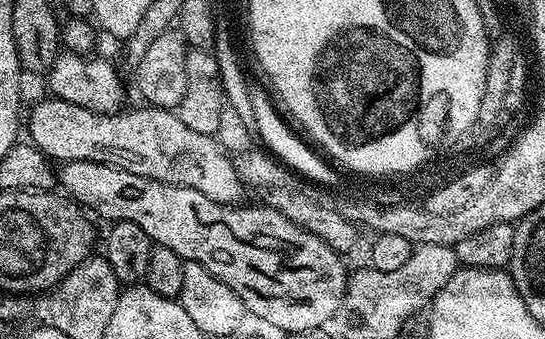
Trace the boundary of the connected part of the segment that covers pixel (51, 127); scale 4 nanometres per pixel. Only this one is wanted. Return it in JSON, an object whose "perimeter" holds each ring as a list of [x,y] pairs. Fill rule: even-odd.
{"perimeter":[[[49,99],[42,101],[30,113],[30,137],[29,144],[35,145],[51,162],[65,163],[68,161],[91,161],[92,163],[104,163],[112,167],[120,167],[124,171],[132,171],[132,175],[144,175],[144,179],[156,179],[160,183],[179,185],[180,187],[192,187],[208,199],[212,199],[221,205],[241,205],[247,186],[238,178],[238,170],[235,162],[222,150],[217,136],[209,137],[200,135],[200,131],[191,131],[185,123],[180,123],[177,112],[169,109],[155,109],[153,107],[141,107],[142,109],[130,109],[116,113],[97,113],[88,111],[84,107],[76,107],[67,101]]]}

